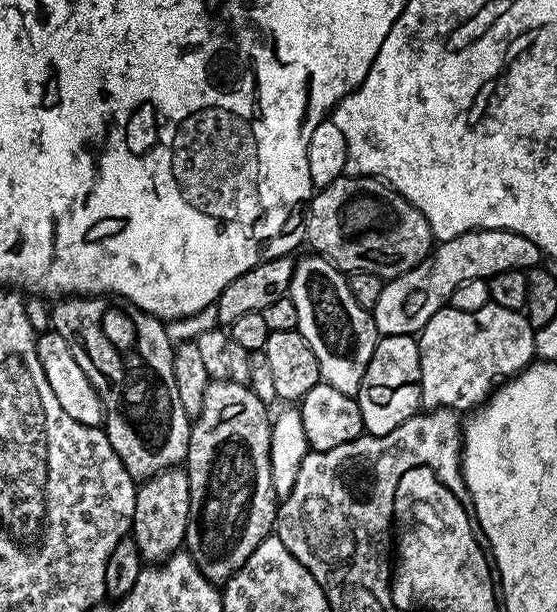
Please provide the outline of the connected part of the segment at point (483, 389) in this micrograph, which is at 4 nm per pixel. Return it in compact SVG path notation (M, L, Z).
M489 302L482 310L467 312L451 306L445 306L426 322L426 326L418 333L420 341L420 403L425 409L440 407L453 408L460 414L481 405L498 382L517 374L536 356L536 333L527 315L523 311L506 310L506 306L498 306Z

